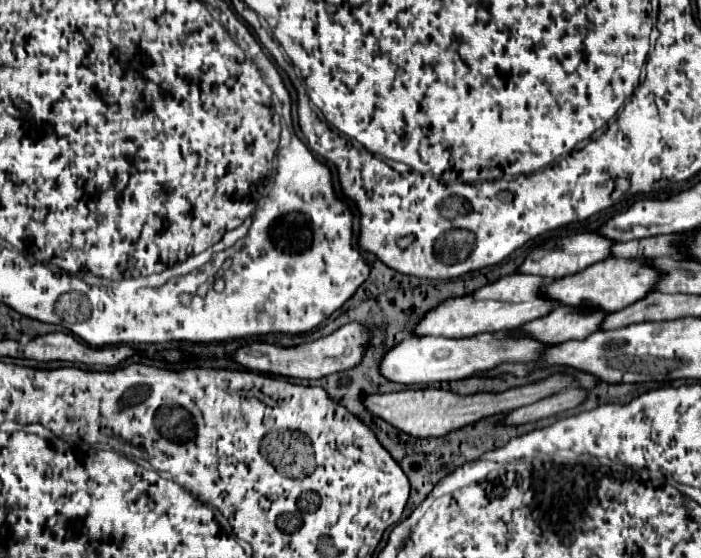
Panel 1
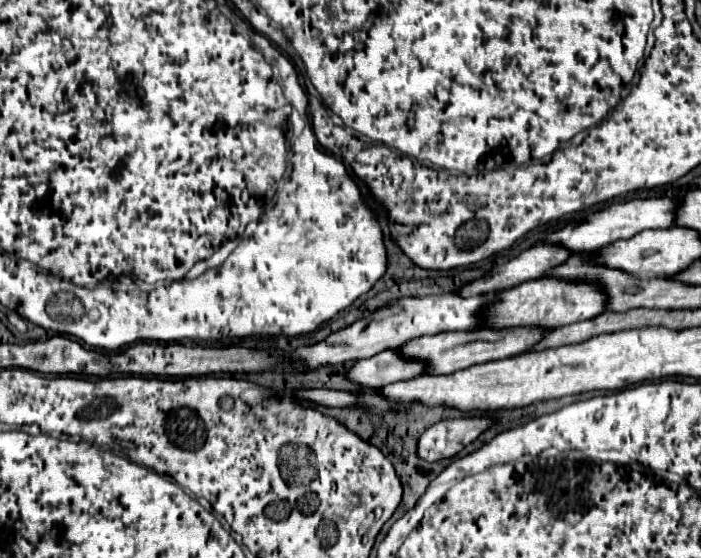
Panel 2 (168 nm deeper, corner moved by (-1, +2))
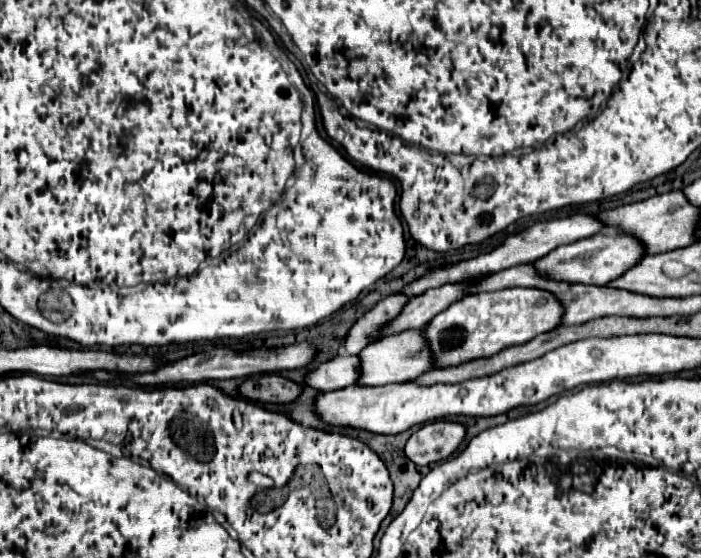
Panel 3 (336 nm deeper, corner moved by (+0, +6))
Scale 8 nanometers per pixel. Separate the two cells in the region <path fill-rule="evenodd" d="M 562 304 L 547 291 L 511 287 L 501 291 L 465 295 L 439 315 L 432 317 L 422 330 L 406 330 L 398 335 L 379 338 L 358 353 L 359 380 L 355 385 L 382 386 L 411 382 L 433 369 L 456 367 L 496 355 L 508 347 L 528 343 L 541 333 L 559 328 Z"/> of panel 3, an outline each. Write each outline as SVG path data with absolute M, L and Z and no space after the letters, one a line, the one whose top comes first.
M511 287L501 291L465 295L439 315L432 317L421 331L432 357L433 369L456 367L496 355L508 347L528 343L541 333L559 328L562 304L547 291Z
M406 330L398 335L379 338L371 345L364 347L357 357L359 357L360 368L359 380L356 380L355 385L382 386L411 382L427 374L427 371L433 371L432 357L429 355L429 349L421 330Z

